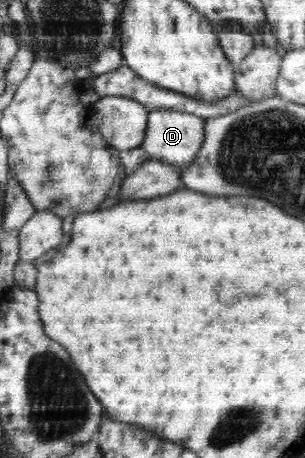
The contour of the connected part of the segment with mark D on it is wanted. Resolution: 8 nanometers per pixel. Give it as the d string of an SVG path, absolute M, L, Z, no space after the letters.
M153 110L148 113L146 134L141 147L153 160L179 166L183 170L196 158L204 140L205 122L203 118L182 111Z

